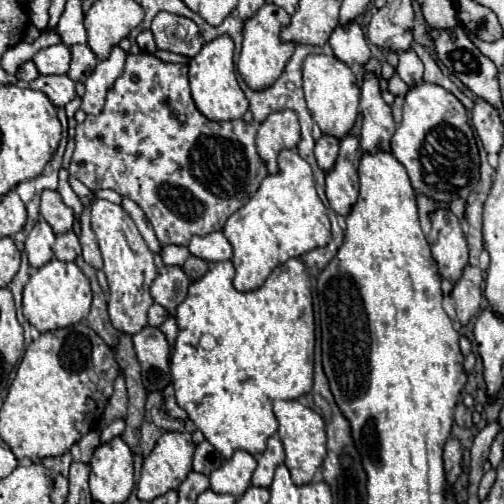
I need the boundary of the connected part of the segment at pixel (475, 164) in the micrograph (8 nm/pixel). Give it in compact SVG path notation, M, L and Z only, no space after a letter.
M422 82L408 90L404 118L392 136L390 148L406 168L412 188L438 206L446 208L456 198L468 198L480 184L480 156L466 110L454 94L440 86Z

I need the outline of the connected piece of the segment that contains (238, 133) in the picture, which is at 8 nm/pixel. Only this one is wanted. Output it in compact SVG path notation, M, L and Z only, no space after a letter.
M148 52L128 54L124 74L108 90L106 104L104 104L102 112L96 114L96 116L88 114L86 120L76 126L76 138L74 140L76 140L76 148L74 148L68 172L74 178L78 178L82 184L86 184L92 192L98 190L98 188L112 188L118 194L132 198L144 210L144 214L150 220L150 224L154 226L156 238L158 238L158 242L162 246L164 244L182 244L182 246L188 246L188 242L190 242L190 238L194 234L204 236L204 234L222 230L224 222L228 220L228 216L232 216L238 208L242 208L250 200L250 196L258 190L258 184L260 184L260 180L258 180L258 168L262 166L262 160L260 160L260 156L256 152L256 128L254 128L254 124L246 124L242 118L240 120L230 120L230 122L212 122L212 120L208 120L202 112L198 112L198 108L196 108L196 104L194 104L194 100L190 96L188 64L168 64L168 62L162 62L162 60L158 60L156 56L152 56Z

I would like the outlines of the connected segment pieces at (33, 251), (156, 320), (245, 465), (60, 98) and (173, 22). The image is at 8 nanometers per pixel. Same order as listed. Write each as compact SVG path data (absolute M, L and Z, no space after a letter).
M40 216L40 220L34 224L34 228L30 230L28 238L26 238L26 248L24 252L28 254L30 266L40 268L46 262L52 260L52 246L54 246L54 232L48 226L48 222Z
M152 304L148 310L148 324L150 326L160 326L168 318L168 312L160 304Z
M236 450L210 474L210 490L218 494L234 494L236 498L250 486L256 458L246 450Z
M38 76L30 88L44 92L54 106L66 106L76 96L74 82L68 76Z
M160 12L152 20L152 34L156 40L158 50L168 50L176 52L182 56L196 56L204 44L200 28L184 16L170 14L170 12Z

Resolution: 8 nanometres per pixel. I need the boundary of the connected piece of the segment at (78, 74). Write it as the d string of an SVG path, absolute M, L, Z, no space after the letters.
M74 44L70 52L72 52L72 62L70 62L68 76L74 82L84 82L86 76L90 76L90 72L94 70L94 64L98 62L98 58L94 56L88 44Z

